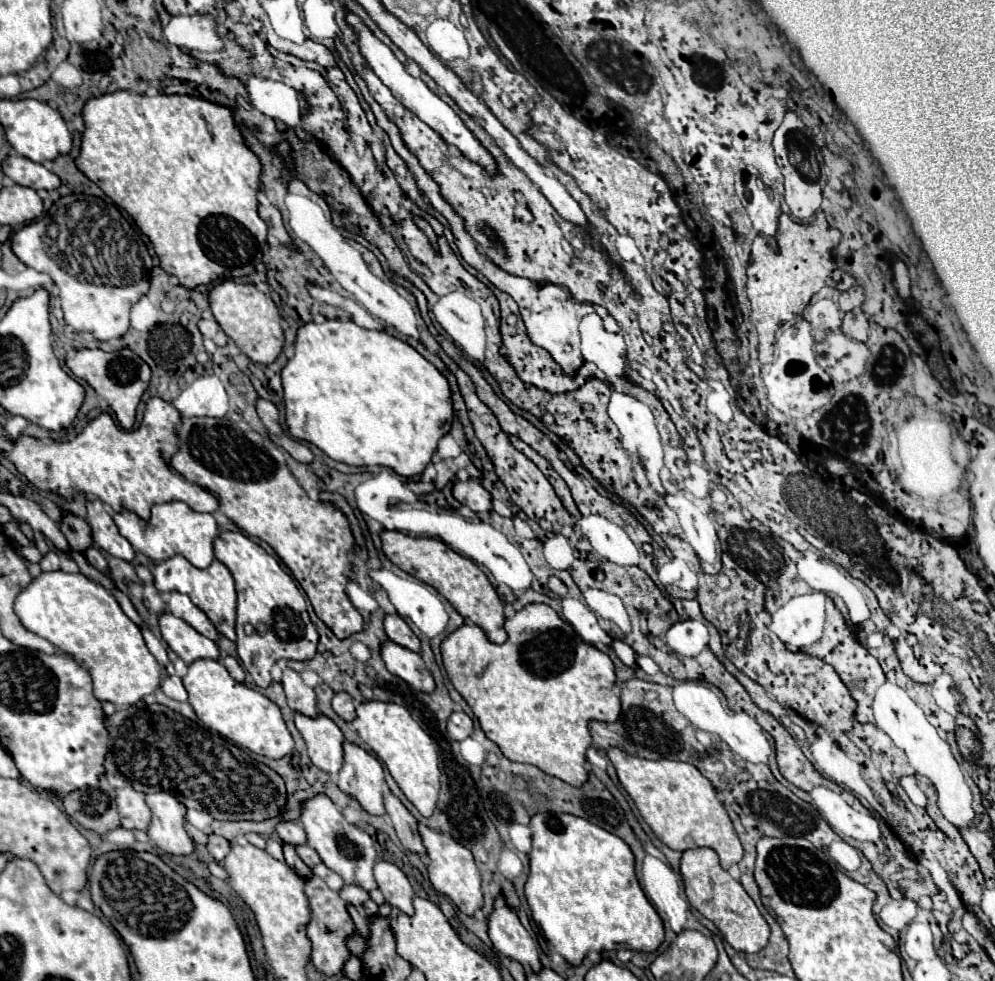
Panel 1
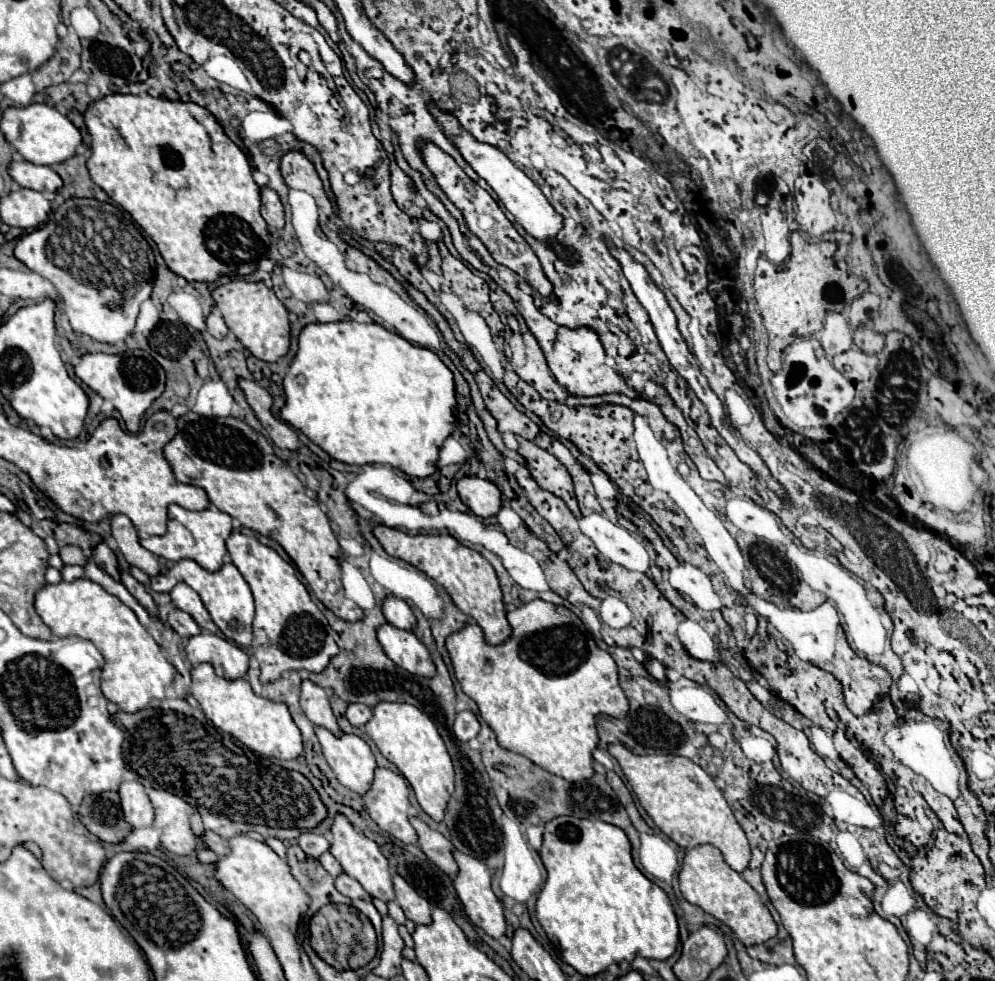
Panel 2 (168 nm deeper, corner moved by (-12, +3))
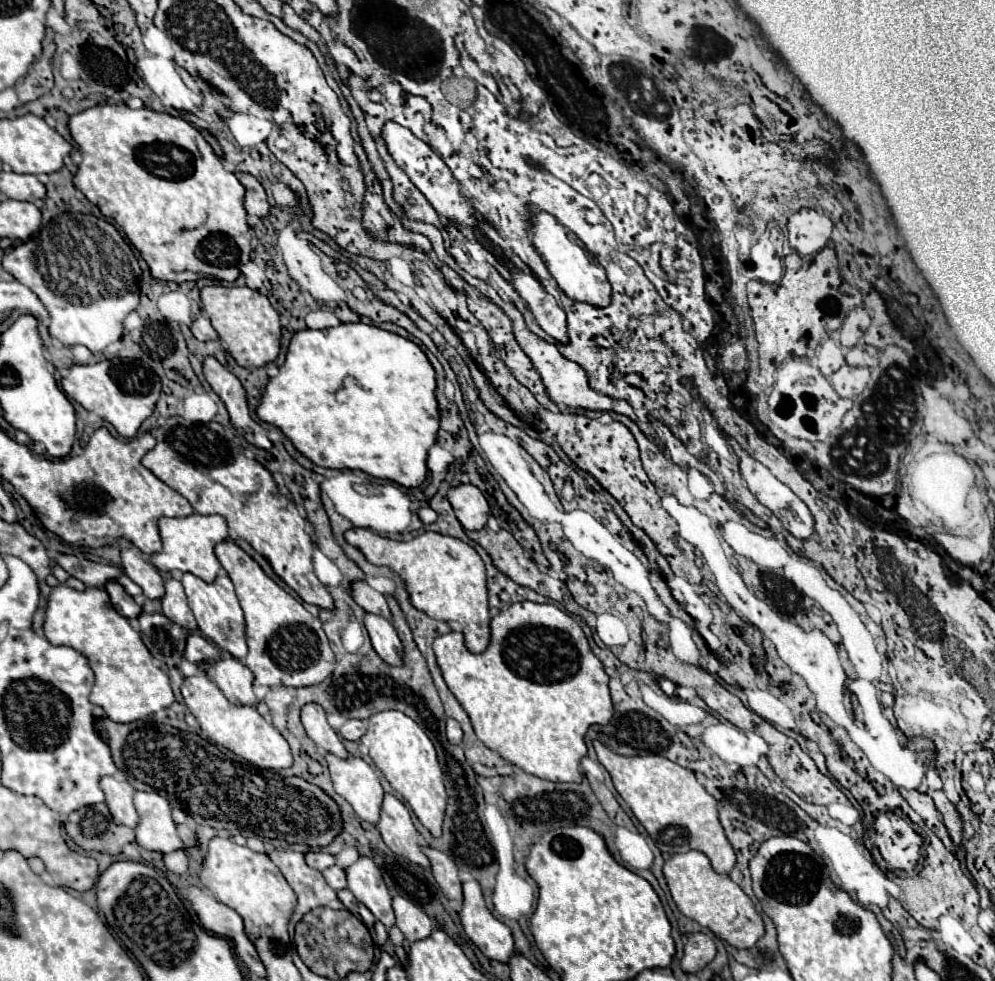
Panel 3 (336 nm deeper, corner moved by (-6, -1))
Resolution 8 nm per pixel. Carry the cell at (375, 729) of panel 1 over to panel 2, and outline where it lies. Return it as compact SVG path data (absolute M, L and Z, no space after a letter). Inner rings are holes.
M380 702L374 706L374 716L366 722L364 728L384 758L396 764L402 776L410 782L422 810L432 820L440 822L454 792L454 766L434 722L412 704Z

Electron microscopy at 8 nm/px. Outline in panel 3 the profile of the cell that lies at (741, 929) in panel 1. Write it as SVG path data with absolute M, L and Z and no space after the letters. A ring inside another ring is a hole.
M690 850L684 854L672 854L664 862L662 872L678 910L700 926L710 928L718 938L736 948L752 948L764 936L762 916L756 912L752 900L726 874L716 874L702 852Z

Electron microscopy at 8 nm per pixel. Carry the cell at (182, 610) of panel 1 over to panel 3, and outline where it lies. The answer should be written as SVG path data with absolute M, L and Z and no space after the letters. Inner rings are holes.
M170 578L166 582L166 594L162 598L162 610L164 614L178 626L186 628L186 630L196 630L196 620L194 620L194 614L188 606L188 600L186 600L186 594L184 594L184 588L178 580Z

